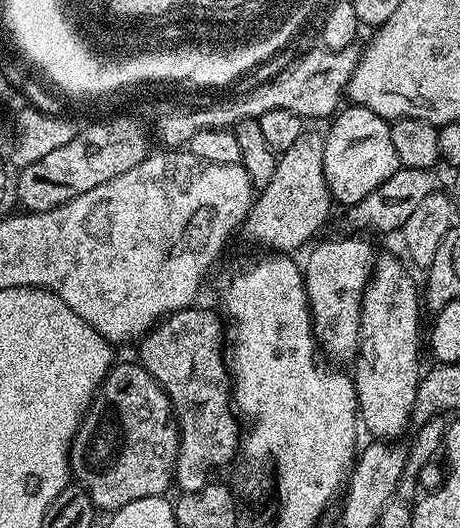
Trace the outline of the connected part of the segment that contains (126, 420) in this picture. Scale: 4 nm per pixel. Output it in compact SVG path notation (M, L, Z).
M116 361L99 385L97 397L83 423L71 441L69 470L74 481L91 497L96 511L114 512L141 497L166 495L175 480L175 465L179 455L179 421L161 384L138 361Z

